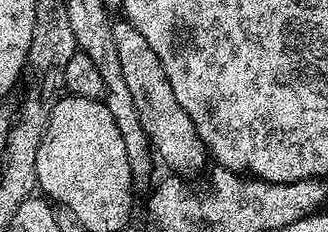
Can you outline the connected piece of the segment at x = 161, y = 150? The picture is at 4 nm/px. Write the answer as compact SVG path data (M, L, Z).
M126 20L116 21L113 25L113 40L117 43L117 57L121 60L121 73L125 76L125 85L133 95L133 104L137 108L137 116L141 116L141 128L145 128L145 136L151 142L151 149L168 166L170 173L184 179L194 179L194 174L204 173L203 165L209 162L207 145L197 136L197 128L193 128L193 120L189 120L189 112L181 108L177 95L173 92L173 84L169 84L169 76L165 76L165 64L161 64L161 56L153 52L153 48Z

